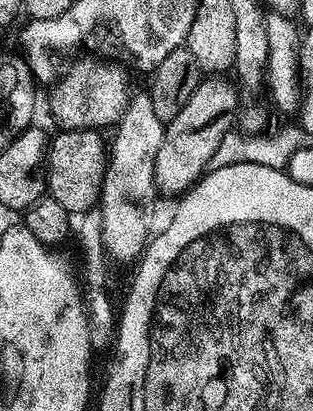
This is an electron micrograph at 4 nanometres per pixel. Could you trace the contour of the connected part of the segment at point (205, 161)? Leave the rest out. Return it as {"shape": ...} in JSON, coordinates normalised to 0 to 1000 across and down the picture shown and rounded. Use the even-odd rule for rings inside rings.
{"shape":[[[684,180],[636,192],[626,219],[613,219],[613,238],[588,248],[588,268],[527,304],[530,324],[511,345],[511,365],[498,365],[492,455],[514,474],[521,467],[553,482],[578,479],[645,436],[674,406],[671,387],[706,338],[751,309],[764,263],[760,234],[722,190]]]}

